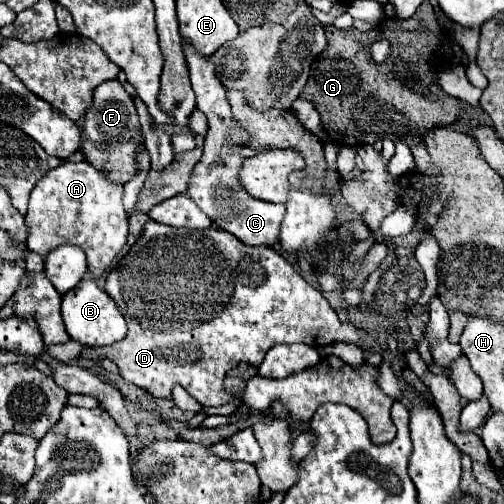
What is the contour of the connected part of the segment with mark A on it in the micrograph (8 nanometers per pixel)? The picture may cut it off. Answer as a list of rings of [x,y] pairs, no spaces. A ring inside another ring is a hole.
[[[66,161],[58,165],[42,181],[38,181],[36,189],[32,189],[30,193],[30,205],[26,213],[26,225],[30,235],[28,235],[26,247],[46,257],[58,245],[64,245],[64,243],[78,245],[80,249],[84,249],[88,257],[90,273],[96,277],[106,277],[110,273],[112,261],[122,251],[128,237],[128,213],[122,205],[122,197],[124,197],[124,185],[110,181],[102,171],[92,167],[88,161],[80,161],[80,163]]]

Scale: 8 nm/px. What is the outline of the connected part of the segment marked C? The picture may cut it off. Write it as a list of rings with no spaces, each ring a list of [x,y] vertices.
[[[182,39],[182,51],[186,57],[192,89],[196,93],[196,109],[208,117],[208,125],[210,125],[206,133],[206,141],[204,141],[204,155],[202,155],[202,161],[194,169],[188,195],[214,221],[216,227],[236,235],[244,245],[272,247],[274,243],[278,243],[280,221],[284,217],[284,205],[268,205],[266,201],[256,201],[248,197],[240,189],[240,185],[236,185],[236,173],[238,173],[240,161],[244,161],[244,157],[238,151],[248,141],[248,135],[230,117],[226,89],[216,77],[216,65],[208,61],[208,57],[198,53],[188,39]]]

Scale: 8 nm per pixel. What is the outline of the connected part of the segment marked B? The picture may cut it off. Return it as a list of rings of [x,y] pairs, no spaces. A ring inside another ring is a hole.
[[[90,279],[80,281],[80,285],[76,285],[76,289],[70,289],[66,295],[62,295],[62,321],[66,325],[70,339],[78,341],[84,347],[112,345],[126,337],[124,315],[118,311],[116,303],[108,297],[108,293],[102,291]]]

